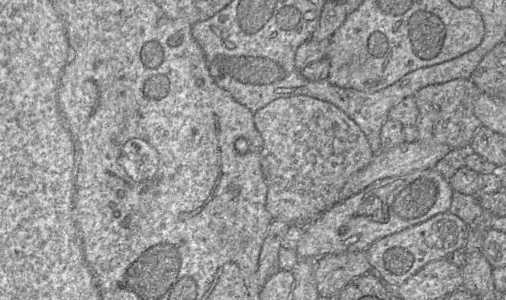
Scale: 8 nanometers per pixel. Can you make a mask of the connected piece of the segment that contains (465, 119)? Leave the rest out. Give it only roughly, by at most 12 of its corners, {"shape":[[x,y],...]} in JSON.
{"shape":[[471,79],[414,95],[417,140],[469,148],[481,123]]}

